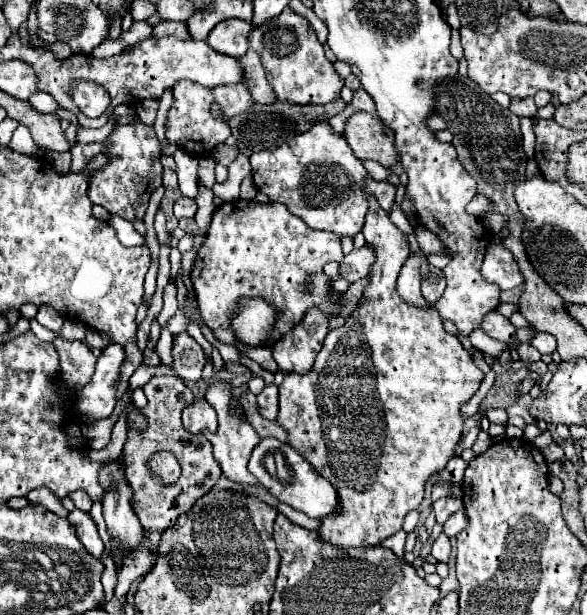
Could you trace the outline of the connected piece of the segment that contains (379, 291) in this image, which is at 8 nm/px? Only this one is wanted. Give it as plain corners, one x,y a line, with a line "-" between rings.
365,195
367,201
369,201
369,213
365,217
365,225
363,225
363,235
365,235
365,241
375,249
377,253
377,261
369,273
371,277
371,283
367,285
367,289
363,291
363,297
361,297
361,305
347,317
345,325
339,327
339,329
333,329
327,333
325,337
325,343
323,343
323,349
319,351
317,359
315,359
315,365
311,367
311,371
307,373
287,373
283,383
279,385
279,415
277,415
277,423
287,431
287,441
289,445
299,453
303,455
305,459
313,459
309,463
317,463
317,471
321,475
327,475
329,483
337,489
337,495
339,495
339,501
341,501
341,509
335,517
325,517
321,519
321,525
317,527
317,535
319,535
319,541
323,543
331,543
335,547
375,547
379,545
383,539
391,537
393,533
397,533
401,529
401,523
403,523
403,517
411,511
411,509
417,509
419,503
423,501
423,495
425,495
425,481
431,477
431,475
437,475
443,471
443,467
447,465
447,461
453,457
455,453
455,447
459,445
459,437
461,437
461,431
463,431
463,415
461,415
461,405
467,403
473,393
479,389
479,383
483,381
483,373
477,369
477,365
473,363
471,355
463,349
463,345
459,343
457,337
449,335
445,329
443,329
443,323
439,319
439,313
435,309
429,309
429,311
419,311
411,305
407,305
395,291
395,277
399,275
399,269
401,265
405,263
405,257
409,257
411,249
409,249
409,241
407,241
407,235
397,227
393,225
393,221
389,219
389,213
385,213
379,205
377,205
377,199
375,197
369,197

